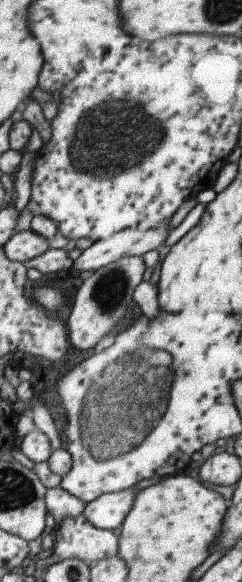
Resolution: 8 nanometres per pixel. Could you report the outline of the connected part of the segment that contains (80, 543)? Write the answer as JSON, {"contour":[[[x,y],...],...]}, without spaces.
{"contour":[[[83,514],[73,517],[61,518],[53,528],[54,542],[51,546],[50,555],[45,558],[48,562],[57,562],[72,557],[79,558],[84,564],[89,565],[92,561],[107,559],[117,554],[117,537],[108,529],[99,529],[92,526],[83,517]]]}

